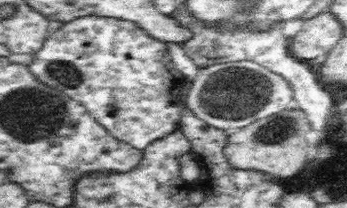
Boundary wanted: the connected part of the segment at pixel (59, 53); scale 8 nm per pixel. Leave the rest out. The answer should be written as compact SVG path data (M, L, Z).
M80 17L49 34L34 57L30 67L37 78L57 89L59 94L81 104L115 139L131 144L135 149L145 149L157 137L165 137L165 134L179 128L180 110L175 103L186 80L174 72L168 45L152 39L133 22Z

